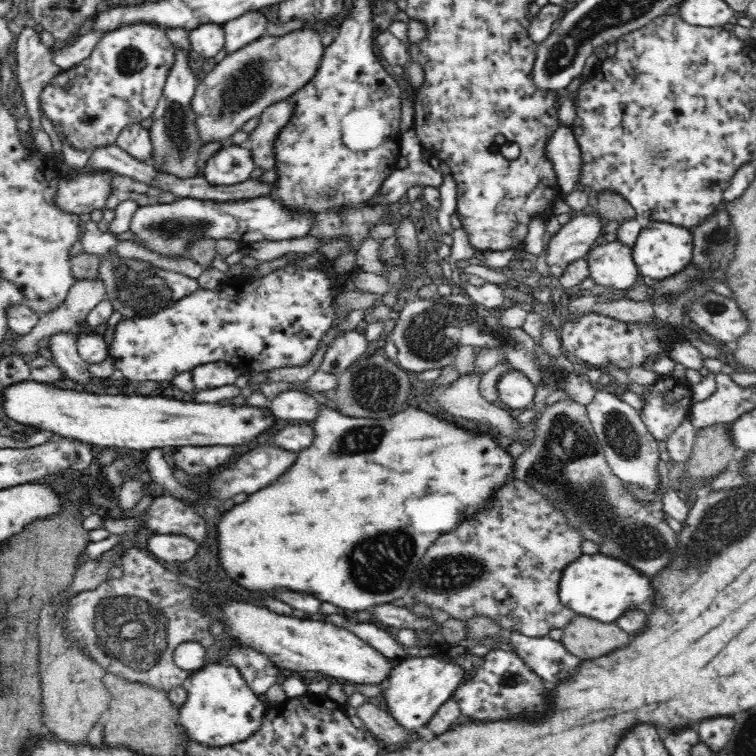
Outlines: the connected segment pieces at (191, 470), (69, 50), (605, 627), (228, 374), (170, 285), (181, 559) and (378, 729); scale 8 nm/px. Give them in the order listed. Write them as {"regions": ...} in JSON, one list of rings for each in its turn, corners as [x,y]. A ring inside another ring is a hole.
{"regions":[[[[214,445],[201,447],[179,447],[179,451],[171,457],[171,464],[182,468],[187,474],[209,474],[234,456],[232,445]]],[[[89,32],[81,34],[71,45],[63,45],[57,49],[52,49],[51,57],[56,66],[63,70],[68,70],[72,66],[88,58],[94,50],[94,46],[103,36],[101,32]]],[[[577,614],[562,629],[561,643],[570,654],[586,660],[608,654],[614,648],[628,644],[628,640],[628,634],[615,622],[604,624]]],[[[213,362],[201,364],[191,371],[192,382],[196,391],[212,390],[218,386],[234,384],[238,371],[226,362]]],[[[112,250],[97,255],[97,278],[104,285],[104,298],[112,305],[114,312],[120,312],[124,319],[153,316],[161,309],[176,304],[184,296],[199,290],[197,279],[188,278],[152,265],[140,259],[124,258]]],[[[150,535],[148,550],[160,562],[167,565],[181,565],[192,560],[198,544],[184,535]]],[[[367,701],[356,707],[355,715],[362,720],[365,730],[370,731],[380,741],[386,742],[391,748],[404,746],[413,738],[398,726],[386,711]]]]}

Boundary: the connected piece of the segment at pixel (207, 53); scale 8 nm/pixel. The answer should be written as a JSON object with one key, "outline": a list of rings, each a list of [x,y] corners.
{"outline":[[[200,24],[189,31],[189,40],[191,51],[198,61],[214,59],[225,44],[223,25]]]}

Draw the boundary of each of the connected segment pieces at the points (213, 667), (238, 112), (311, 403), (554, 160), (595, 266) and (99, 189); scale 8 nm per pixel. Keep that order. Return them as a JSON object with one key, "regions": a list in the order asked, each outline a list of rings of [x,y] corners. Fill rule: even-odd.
{"regions":[[[[218,662],[206,664],[198,671],[191,672],[183,687],[188,692],[188,700],[179,711],[178,722],[182,723],[190,739],[212,747],[227,747],[246,740],[260,726],[268,708],[248,686],[236,666]]],[[[306,26],[304,30],[294,30],[280,37],[260,37],[253,44],[245,46],[231,56],[226,56],[223,62],[216,65],[209,74],[202,74],[192,101],[198,116],[196,125],[204,144],[214,138],[220,138],[227,143],[230,135],[240,130],[243,124],[249,120],[259,119],[266,108],[292,98],[316,75],[324,50],[320,30]]],[[[292,389],[280,393],[267,406],[276,419],[282,418],[282,420],[297,423],[305,421],[312,423],[321,408],[314,396]]],[[[559,127],[544,143],[544,156],[552,164],[561,186],[561,195],[566,196],[578,187],[581,154],[578,143],[571,135],[570,128]]],[[[618,241],[596,246],[586,259],[590,280],[608,292],[627,290],[640,275],[632,260],[631,248]]],[[[114,174],[85,175],[76,179],[62,179],[56,190],[55,207],[66,214],[88,214],[106,209],[106,198],[112,194],[109,186]]]]}

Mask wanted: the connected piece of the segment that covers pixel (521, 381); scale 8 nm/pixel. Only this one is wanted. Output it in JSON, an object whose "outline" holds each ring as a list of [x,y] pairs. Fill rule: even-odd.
{"outline":[[[512,369],[498,377],[496,392],[498,404],[517,413],[533,401],[536,390],[523,372]]]}

